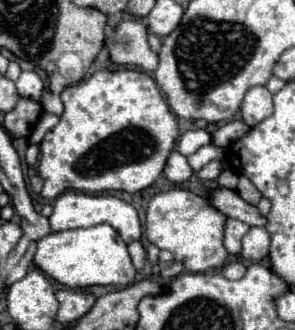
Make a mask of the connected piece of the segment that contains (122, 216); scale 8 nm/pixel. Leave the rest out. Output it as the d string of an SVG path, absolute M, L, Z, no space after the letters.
M69 189L56 199L54 211L50 215L50 227L52 227L52 231L84 229L84 227L94 227L94 225L100 225L100 223L110 223L126 243L130 243L134 239L140 239L140 235L142 235L140 219L138 219L136 209L130 203L126 203L126 201L114 197L114 195L89 195L82 192L77 193Z

